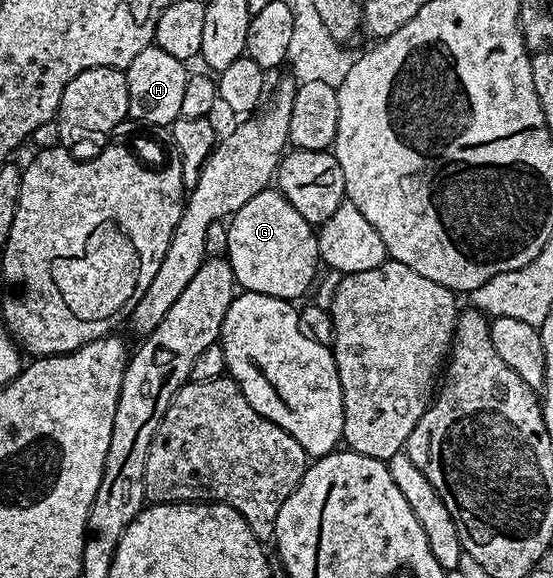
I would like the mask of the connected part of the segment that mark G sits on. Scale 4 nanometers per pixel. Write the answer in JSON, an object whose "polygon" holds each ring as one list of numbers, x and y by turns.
{"polygon":[[268,187,253,199,247,200,247,203,232,215,228,227,227,260,231,263,235,279,242,290,292,302,296,302,297,297,308,291,309,284,317,273,317,265,319,266,317,234,314,226,310,225,307,219,303,219,303,215,299,215,295,207,291,207,291,203,282,195,280,189]]}

